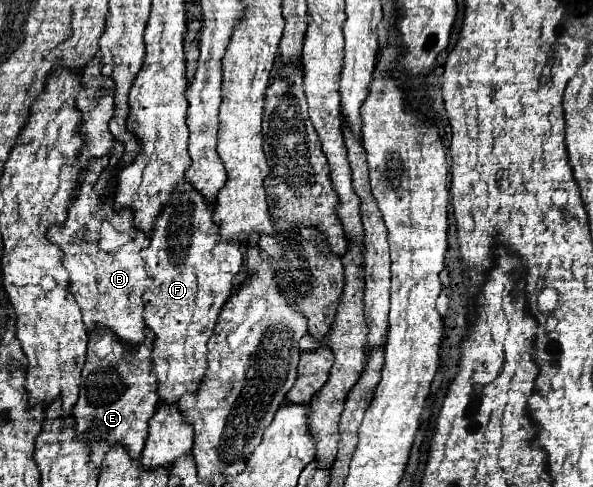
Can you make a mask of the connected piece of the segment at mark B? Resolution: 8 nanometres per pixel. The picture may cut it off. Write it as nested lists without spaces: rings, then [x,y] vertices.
[[[108,156],[90,160],[88,176],[78,188],[74,202],[68,206],[66,222],[60,228],[54,224],[54,228],[48,230],[48,238],[64,252],[64,268],[70,274],[70,292],[82,310],[88,332],[102,324],[114,330],[122,342],[138,346],[146,328],[142,294],[150,286],[150,276],[146,274],[146,264],[140,252],[152,242],[152,238],[148,240],[134,228],[132,210],[126,208],[116,212],[110,198],[100,202],[100,196],[92,186],[106,168]]]

